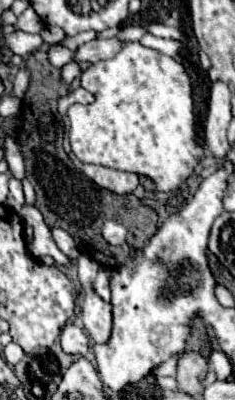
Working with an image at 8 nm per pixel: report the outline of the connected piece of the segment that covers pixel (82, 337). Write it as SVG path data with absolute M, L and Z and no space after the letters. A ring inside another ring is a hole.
M74 323L66 325L62 329L62 349L66 353L72 353L72 355L86 355L90 351L88 333L82 327L74 325Z

